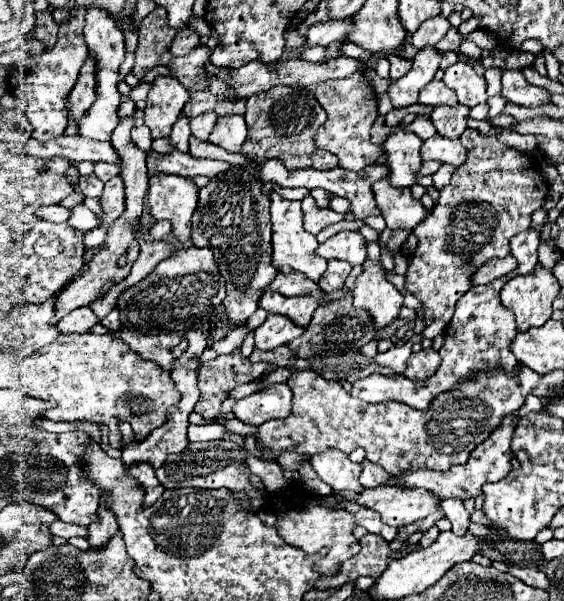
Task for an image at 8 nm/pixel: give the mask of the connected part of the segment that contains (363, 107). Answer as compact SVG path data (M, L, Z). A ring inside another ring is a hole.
M354 72L354 76L346 76L340 80L326 80L322 84L312 84L306 86L306 90L314 94L314 98L322 104L322 108L328 114L326 124L322 124L322 128L318 128L314 136L314 144L338 156L340 168L358 172L364 166L374 164L384 154L382 146L370 142L370 128L378 116L378 96L370 88L366 76L362 76L362 72Z

